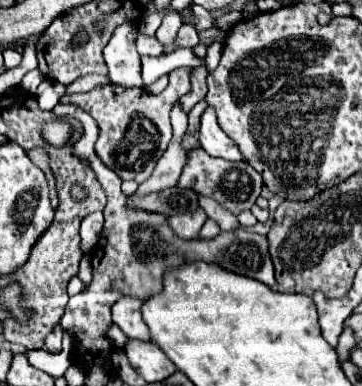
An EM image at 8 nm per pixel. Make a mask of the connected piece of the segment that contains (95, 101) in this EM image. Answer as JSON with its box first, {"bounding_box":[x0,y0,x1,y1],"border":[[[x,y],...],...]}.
{"bounding_box":[61,67,189,183],"border":[[[187,67],[175,69],[169,73],[169,85],[163,93],[151,95],[145,89],[127,89],[119,85],[105,85],[97,87],[87,93],[73,93],[65,95],[61,103],[73,103],[93,115],[93,119],[99,123],[99,139],[97,139],[97,155],[103,159],[103,163],[113,169],[121,179],[133,179],[137,183],[143,183],[151,177],[155,163],[159,157],[167,151],[167,145],[171,141],[171,121],[169,113],[177,99],[189,91],[189,71]]]}

